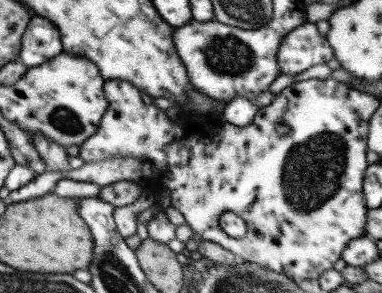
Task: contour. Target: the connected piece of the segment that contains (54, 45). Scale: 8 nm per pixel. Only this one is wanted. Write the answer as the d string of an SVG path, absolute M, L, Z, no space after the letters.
M32 17L20 41L18 61L26 67L48 61L62 51L59 40L58 31L50 21L42 17Z

